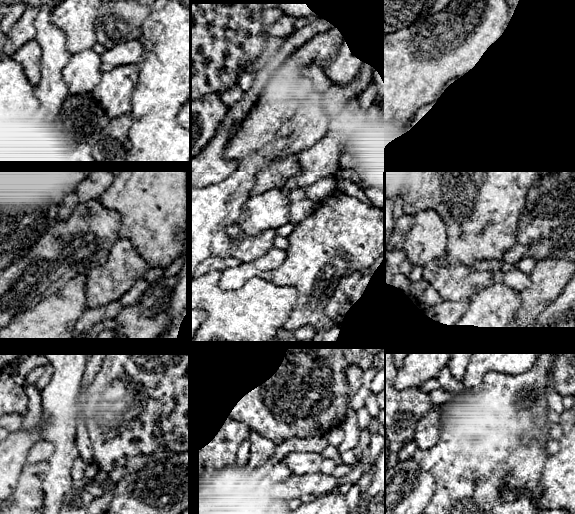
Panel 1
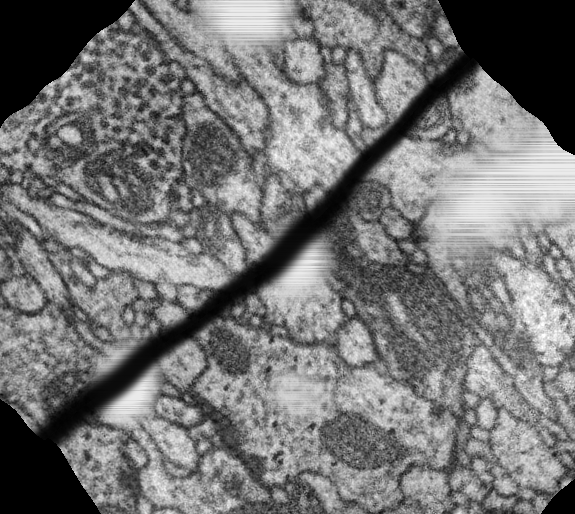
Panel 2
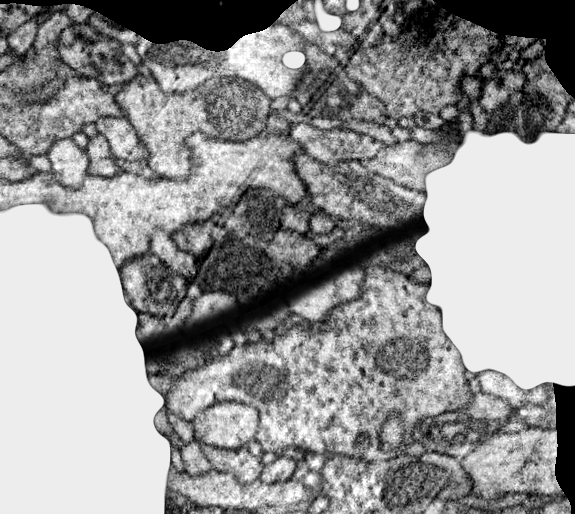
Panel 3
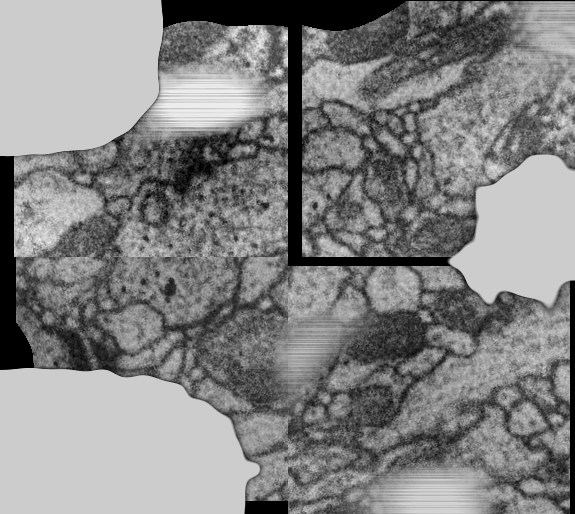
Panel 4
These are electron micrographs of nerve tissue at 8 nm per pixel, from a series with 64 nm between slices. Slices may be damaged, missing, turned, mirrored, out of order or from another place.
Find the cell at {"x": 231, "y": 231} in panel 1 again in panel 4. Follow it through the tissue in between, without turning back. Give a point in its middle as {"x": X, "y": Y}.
{"x": 540, "y": 390}

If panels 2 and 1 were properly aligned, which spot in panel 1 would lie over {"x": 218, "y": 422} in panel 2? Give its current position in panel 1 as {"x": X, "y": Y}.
{"x": 461, "y": 393}

